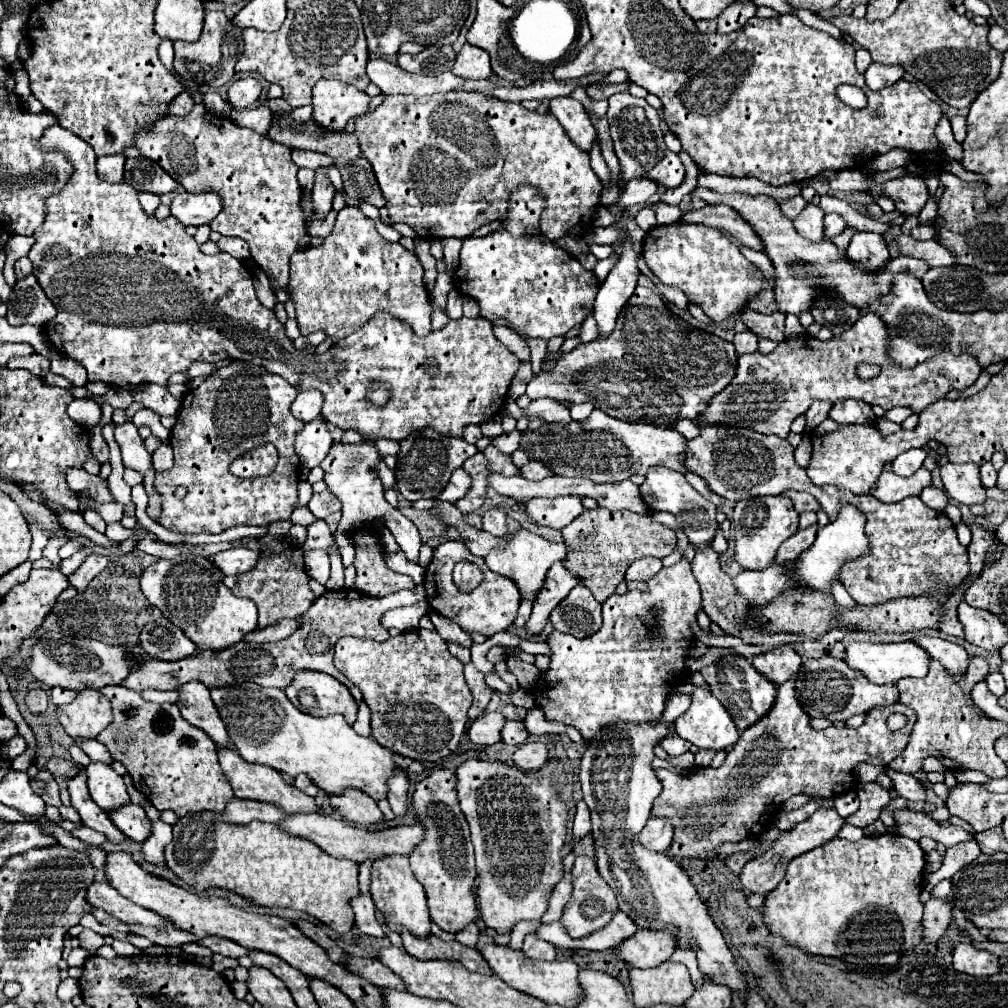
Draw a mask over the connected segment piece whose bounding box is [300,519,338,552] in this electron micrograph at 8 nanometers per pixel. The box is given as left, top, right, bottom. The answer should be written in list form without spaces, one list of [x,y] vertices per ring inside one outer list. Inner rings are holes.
[[[319,519],[316,520],[316,524],[312,524],[312,526],[308,528],[308,538],[306,538],[306,544],[303,544],[300,547],[302,552],[319,548],[326,550],[326,552],[330,552],[330,550],[338,552],[338,544],[334,542],[332,532],[328,530],[326,522]]]

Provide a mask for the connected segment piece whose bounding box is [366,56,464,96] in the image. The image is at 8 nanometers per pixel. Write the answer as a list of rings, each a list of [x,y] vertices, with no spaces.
[[[370,58],[366,68],[368,78],[384,92],[384,94],[412,94],[412,96],[428,96],[436,92],[458,90],[464,78],[454,76],[452,72],[442,72],[438,76],[426,74],[408,74],[400,66],[392,64],[386,58]]]

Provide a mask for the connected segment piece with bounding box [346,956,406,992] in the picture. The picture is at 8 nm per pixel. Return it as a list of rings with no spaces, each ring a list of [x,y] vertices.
[[[346,956],[346,966],[348,966],[350,972],[360,974],[362,978],[370,980],[378,988],[396,988],[396,990],[406,992],[404,982],[388,966],[384,966],[380,960],[366,960],[366,958]]]

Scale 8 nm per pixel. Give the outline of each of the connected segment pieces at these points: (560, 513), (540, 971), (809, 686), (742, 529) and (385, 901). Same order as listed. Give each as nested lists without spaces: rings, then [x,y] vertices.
[[[558,496],[558,498],[536,498],[522,502],[528,514],[528,520],[538,526],[548,526],[562,530],[566,528],[576,516],[584,512],[582,502],[578,496]]]
[[[496,944],[484,946],[482,956],[492,966],[492,970],[496,972],[498,978],[502,978],[506,984],[512,984],[512,988],[516,988],[528,996],[540,998],[546,1004],[560,1004],[560,1006],[580,1004],[580,996],[582,996],[582,988],[578,982],[580,966],[574,964],[572,960],[536,962],[536,960],[526,958],[520,950],[512,950],[510,946],[496,946]]]
[[[822,656],[818,660],[804,660],[800,672],[796,674],[796,696],[804,712],[812,718],[828,718],[848,720],[854,714],[864,714],[876,706],[888,706],[898,702],[898,688],[894,684],[876,686],[868,682],[868,678],[854,668],[848,668],[844,660]]]
[[[760,496],[736,502],[734,532],[736,532],[736,562],[746,570],[764,570],[774,562],[778,546],[798,530],[798,512],[788,496]]]
[[[386,856],[372,862],[372,884],[370,894],[376,904],[376,908],[382,912],[384,922],[390,926],[390,930],[400,932],[400,928],[408,930],[416,938],[430,936],[430,914],[426,906],[426,894],[422,884],[414,878],[410,870],[408,856]]]

